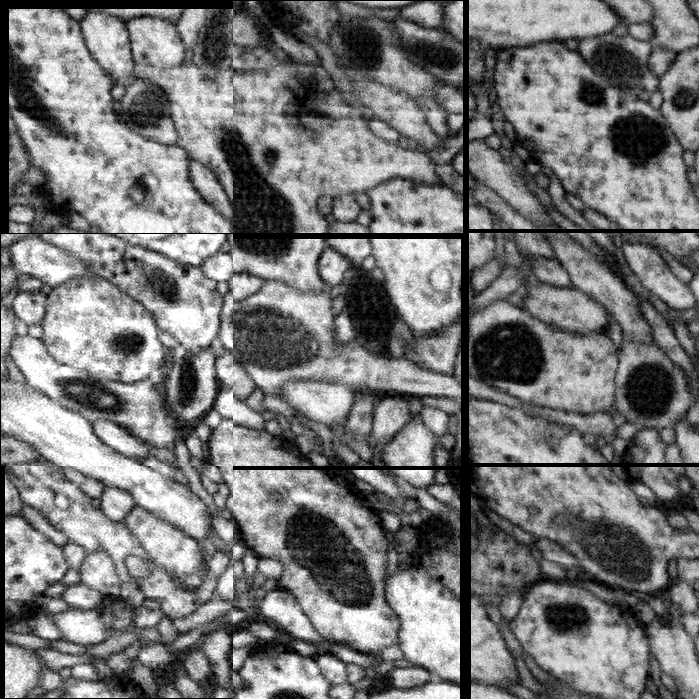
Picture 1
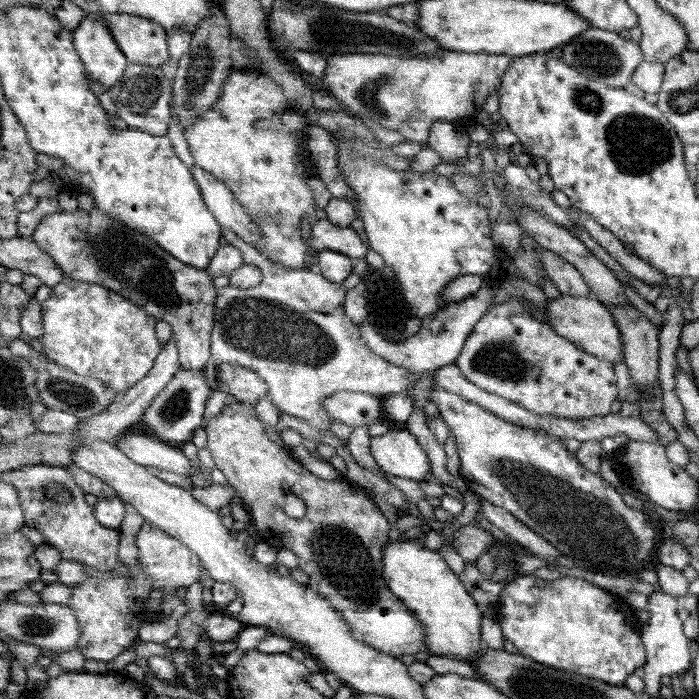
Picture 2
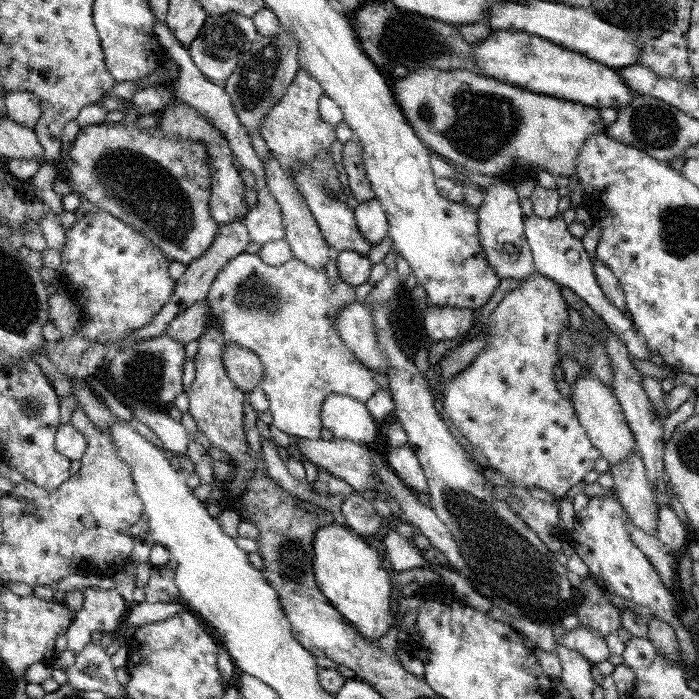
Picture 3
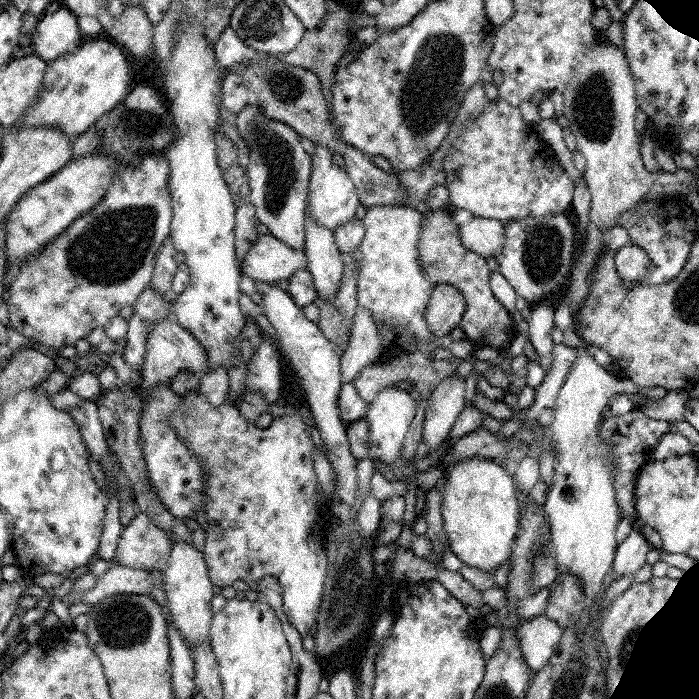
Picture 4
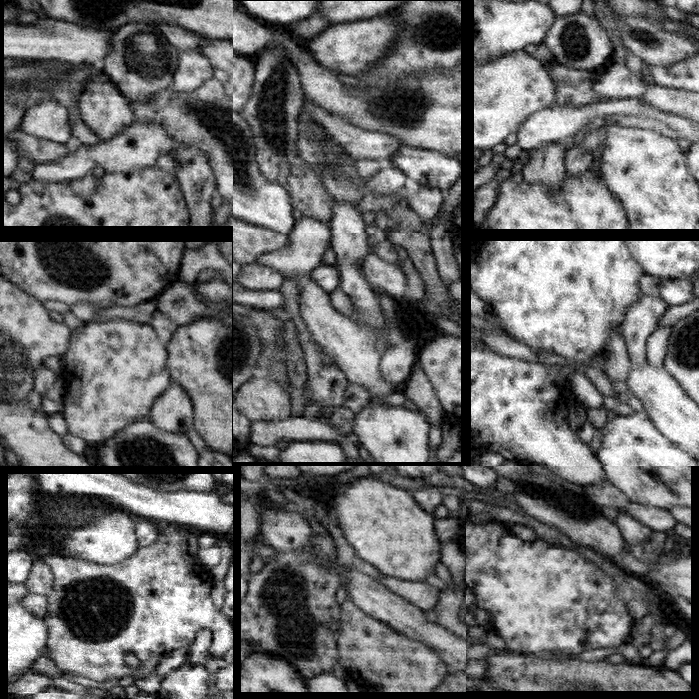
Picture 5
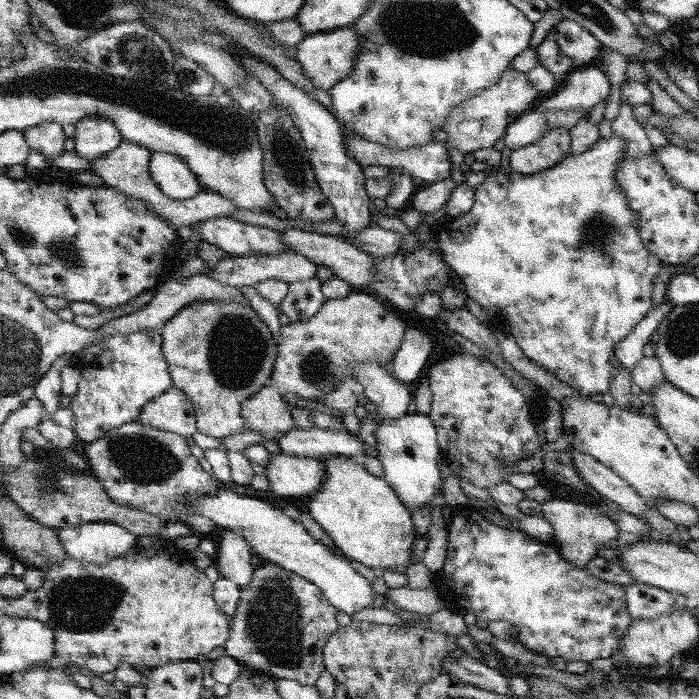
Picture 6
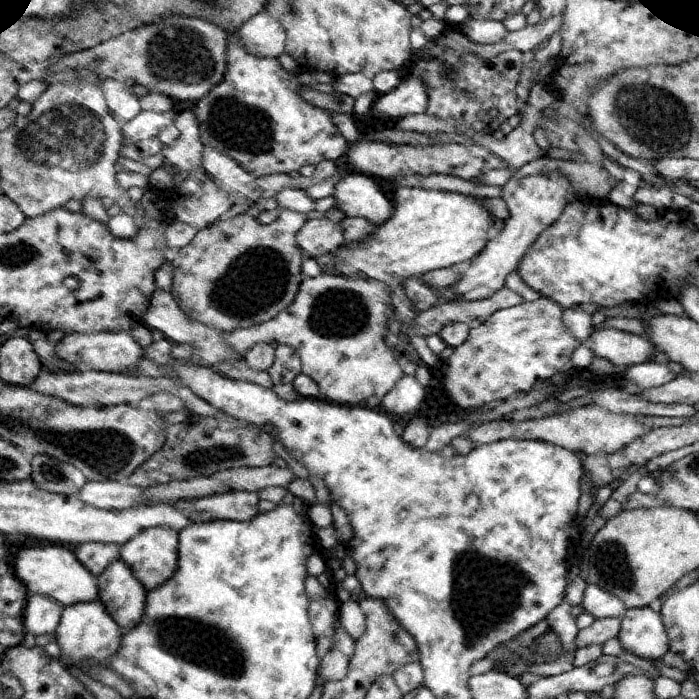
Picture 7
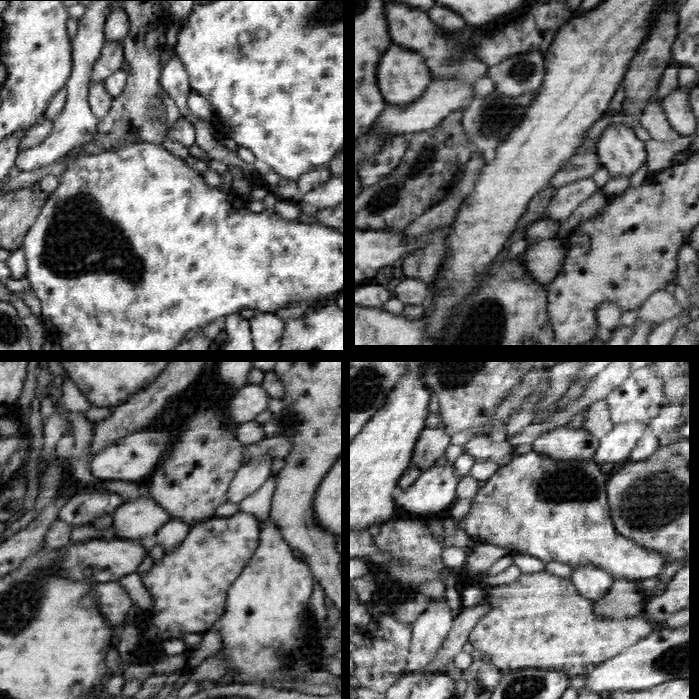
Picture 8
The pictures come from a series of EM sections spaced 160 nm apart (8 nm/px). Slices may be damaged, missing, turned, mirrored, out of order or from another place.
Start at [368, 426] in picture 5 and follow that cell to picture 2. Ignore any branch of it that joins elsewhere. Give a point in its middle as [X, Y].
[357, 410]

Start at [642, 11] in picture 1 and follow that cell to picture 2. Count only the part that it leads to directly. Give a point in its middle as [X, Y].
[610, 12]

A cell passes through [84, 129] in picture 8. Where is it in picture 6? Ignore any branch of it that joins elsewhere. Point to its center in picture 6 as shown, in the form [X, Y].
[690, 170]

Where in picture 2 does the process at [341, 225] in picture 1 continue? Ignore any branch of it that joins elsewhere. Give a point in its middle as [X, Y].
[326, 235]

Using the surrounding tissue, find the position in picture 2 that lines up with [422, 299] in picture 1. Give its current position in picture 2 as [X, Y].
[427, 293]

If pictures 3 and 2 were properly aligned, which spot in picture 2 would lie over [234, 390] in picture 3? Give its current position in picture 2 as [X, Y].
[250, 420]

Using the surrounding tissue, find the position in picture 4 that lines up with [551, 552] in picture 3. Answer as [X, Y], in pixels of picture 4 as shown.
[304, 632]

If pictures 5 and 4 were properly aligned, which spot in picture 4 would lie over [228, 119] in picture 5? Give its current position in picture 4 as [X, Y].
[250, 114]

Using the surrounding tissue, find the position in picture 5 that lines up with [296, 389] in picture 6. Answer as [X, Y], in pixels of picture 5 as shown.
[291, 384]

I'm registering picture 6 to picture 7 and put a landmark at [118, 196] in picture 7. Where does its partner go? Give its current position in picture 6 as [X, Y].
[73, 338]

